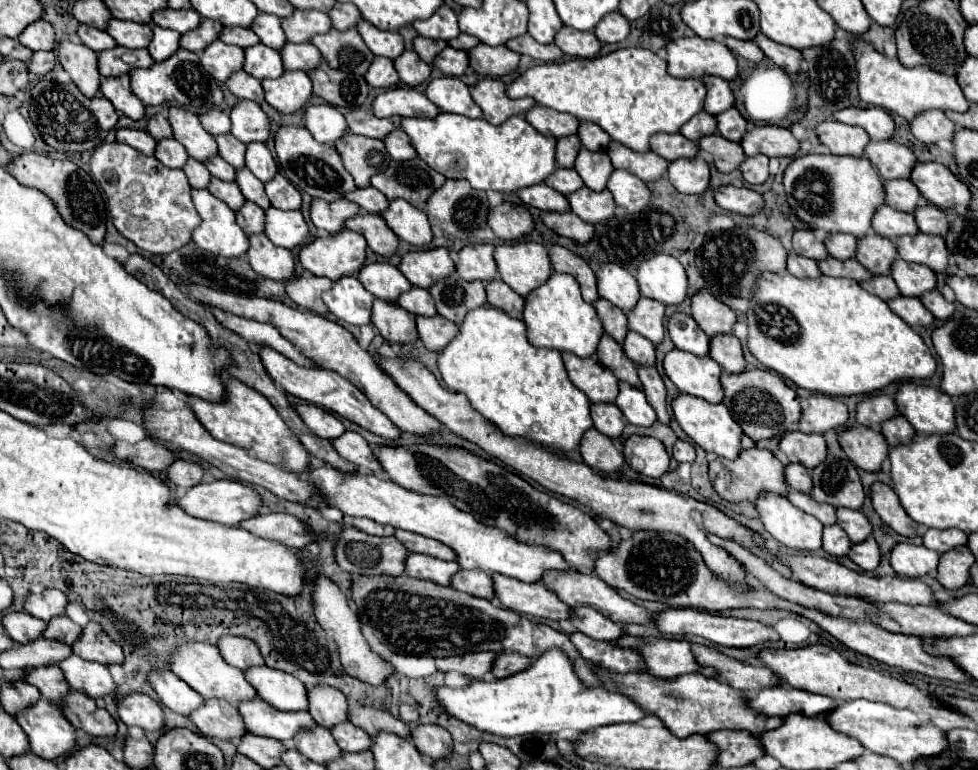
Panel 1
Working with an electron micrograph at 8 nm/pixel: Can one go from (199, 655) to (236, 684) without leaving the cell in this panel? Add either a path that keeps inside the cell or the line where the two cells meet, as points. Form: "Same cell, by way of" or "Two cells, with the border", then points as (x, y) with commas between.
Same cell, by way of (213, 677)

